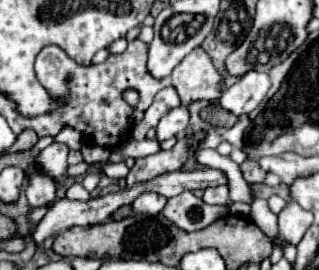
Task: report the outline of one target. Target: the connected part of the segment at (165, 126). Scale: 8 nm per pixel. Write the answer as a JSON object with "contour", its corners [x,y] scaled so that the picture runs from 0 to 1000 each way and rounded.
{"contour":[[[555,393],[498,444],[498,459],[492,459],[492,519],[511,526],[511,519],[530,519],[542,504],[561,511],[561,504],[580,496],[586,467],[592,467],[592,415],[586,415],[580,393]]]}

